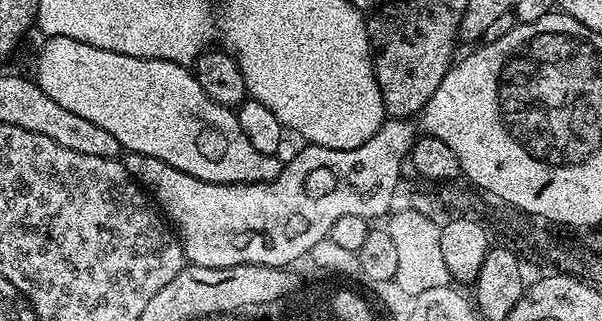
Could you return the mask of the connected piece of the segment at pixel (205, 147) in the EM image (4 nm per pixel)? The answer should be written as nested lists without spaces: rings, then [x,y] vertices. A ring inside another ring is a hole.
[[[50,37],[44,43],[46,45],[42,47],[41,54],[37,57],[35,82],[39,88],[55,99],[64,110],[71,111],[72,114],[81,115],[84,119],[87,119],[88,123],[95,123],[96,126],[103,127],[104,130],[109,131],[118,140],[122,150],[130,153],[142,153],[143,155],[155,155],[155,159],[163,159],[163,163],[167,163],[195,179],[203,179],[220,185],[254,185],[260,181],[273,181],[281,173],[282,162],[277,157],[263,155],[259,151],[255,151],[255,147],[251,147],[247,135],[243,135],[243,127],[239,127],[239,119],[236,112],[223,107],[219,103],[215,103],[215,99],[211,99],[207,95],[207,91],[203,91],[203,87],[197,82],[192,68],[179,63],[164,61],[163,59],[132,57],[131,55],[119,55],[115,51],[103,51],[99,47],[91,47],[87,43],[79,43],[79,39]]]

